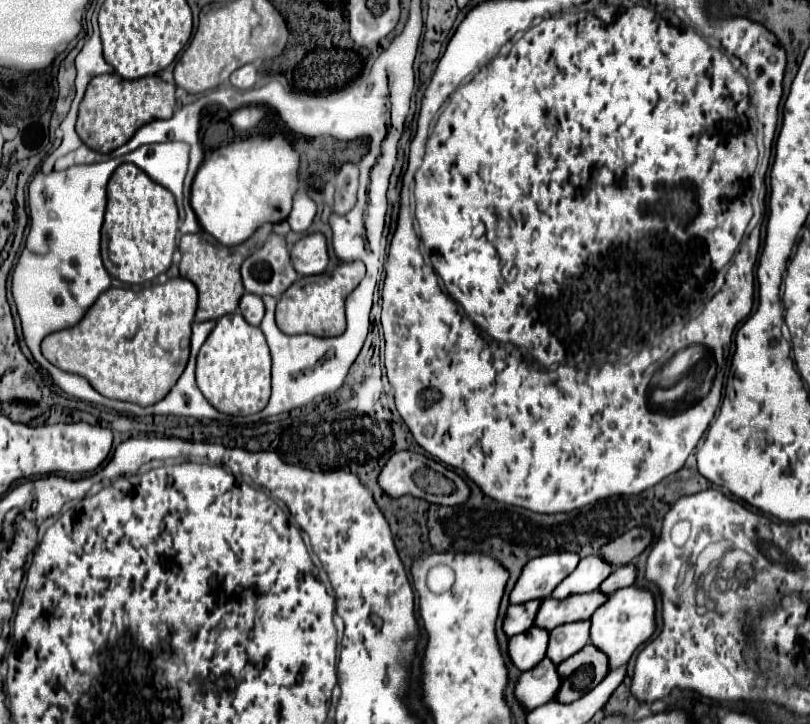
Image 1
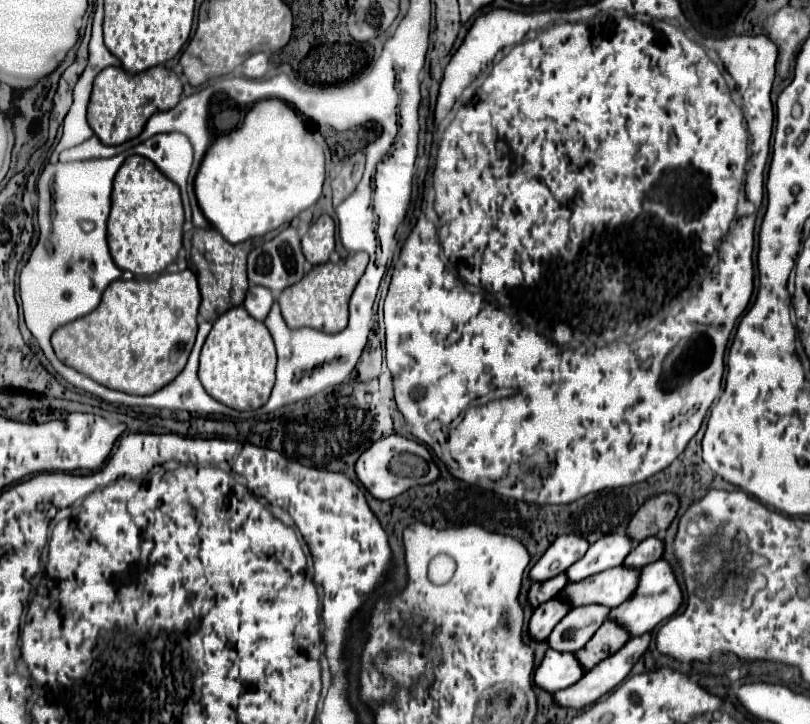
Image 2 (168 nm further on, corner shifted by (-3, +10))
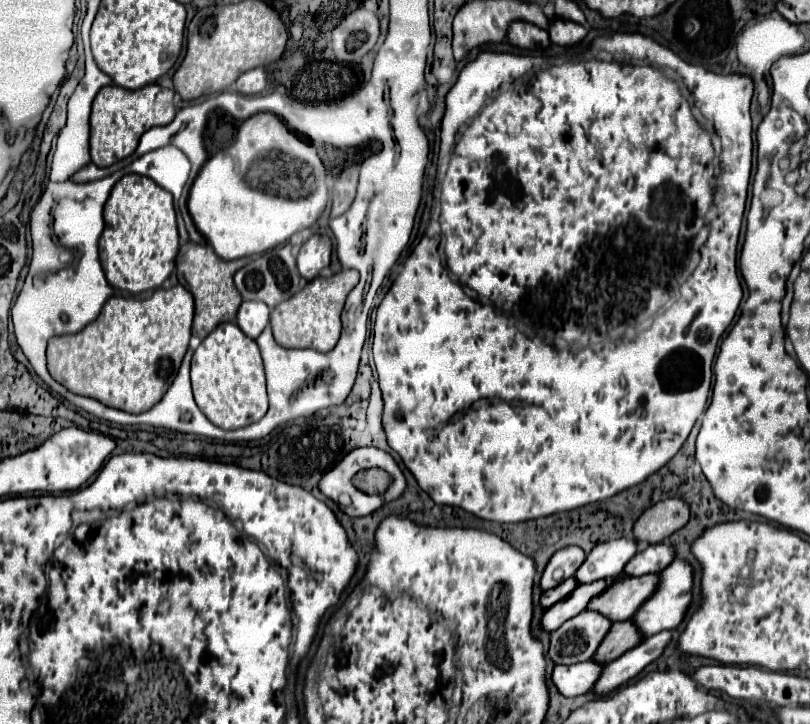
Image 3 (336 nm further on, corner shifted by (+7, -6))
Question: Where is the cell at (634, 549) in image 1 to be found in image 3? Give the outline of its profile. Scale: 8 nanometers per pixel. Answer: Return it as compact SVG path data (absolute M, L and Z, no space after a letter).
M678 498L662 500L636 520L634 524L634 540L638 544L660 544L672 532L680 530L688 522L688 506Z

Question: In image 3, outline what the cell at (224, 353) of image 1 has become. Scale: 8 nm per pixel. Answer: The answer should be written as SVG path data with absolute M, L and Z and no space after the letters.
M224 322L214 328L194 350L190 376L198 408L212 424L224 430L236 430L258 422L268 410L264 366L258 344L244 336L244 332L240 332L240 328L232 322Z

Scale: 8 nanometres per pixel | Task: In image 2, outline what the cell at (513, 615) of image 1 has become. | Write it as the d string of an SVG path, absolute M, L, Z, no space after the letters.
M558 574L554 578L546 580L546 582L536 582L536 584L532 584L532 588L528 592L528 600L536 608L536 606L544 604L546 600L558 596L566 584L568 584L568 576L566 574Z

